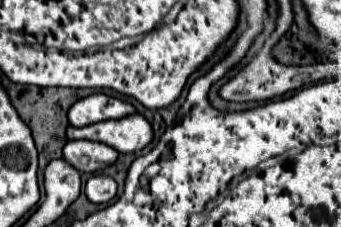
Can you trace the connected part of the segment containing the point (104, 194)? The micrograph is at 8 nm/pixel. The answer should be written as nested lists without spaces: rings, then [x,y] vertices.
[[[93,175],[85,185],[85,193],[93,203],[109,203],[117,193],[117,183],[113,177]]]

